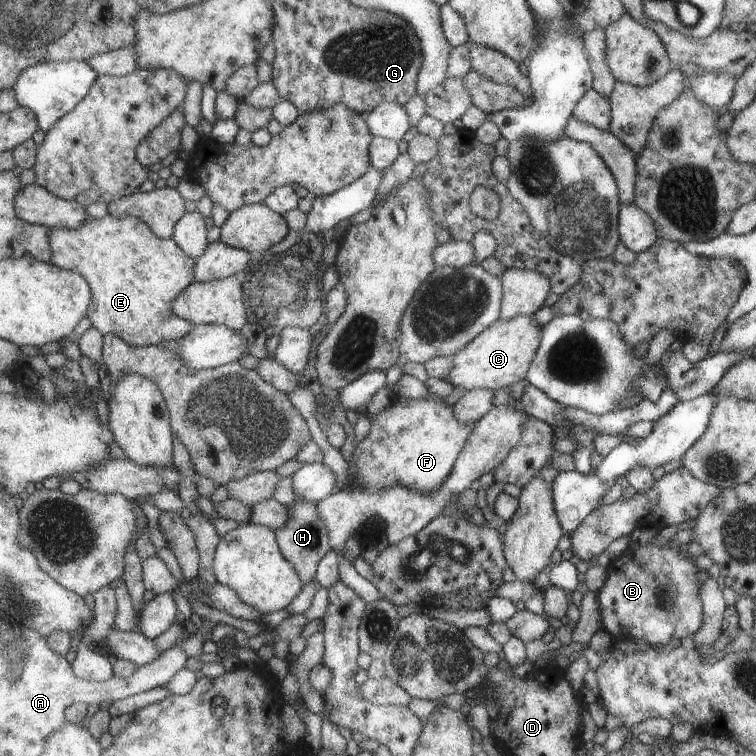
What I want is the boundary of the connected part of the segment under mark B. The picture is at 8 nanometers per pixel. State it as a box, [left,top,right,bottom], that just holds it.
[597,541,703,646]

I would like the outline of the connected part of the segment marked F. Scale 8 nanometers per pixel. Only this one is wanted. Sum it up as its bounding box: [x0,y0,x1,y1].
[348,391,476,494]

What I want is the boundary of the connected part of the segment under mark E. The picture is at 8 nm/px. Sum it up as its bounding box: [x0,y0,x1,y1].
[49,213,196,347]

